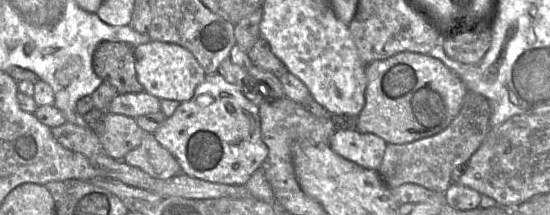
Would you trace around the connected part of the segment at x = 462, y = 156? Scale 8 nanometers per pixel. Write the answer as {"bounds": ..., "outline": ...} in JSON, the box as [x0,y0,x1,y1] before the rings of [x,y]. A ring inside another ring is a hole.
{"bounds":[378,91,492,193],"outline":[[[468,91],[460,110],[443,131],[405,144],[387,144],[378,174],[390,188],[406,183],[420,185],[433,193],[444,193],[452,181],[452,171],[461,164],[467,164],[492,129],[491,106],[481,94]]]}

